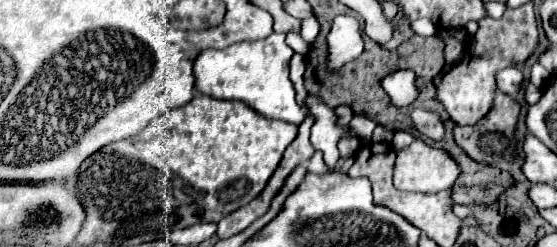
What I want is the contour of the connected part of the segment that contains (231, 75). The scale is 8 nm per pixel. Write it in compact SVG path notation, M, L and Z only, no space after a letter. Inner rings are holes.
M270 34L264 40L200 52L194 64L196 90L218 100L240 100L266 118L300 126L308 110L296 102L296 92L288 78L288 62L294 52L284 40L286 34Z

